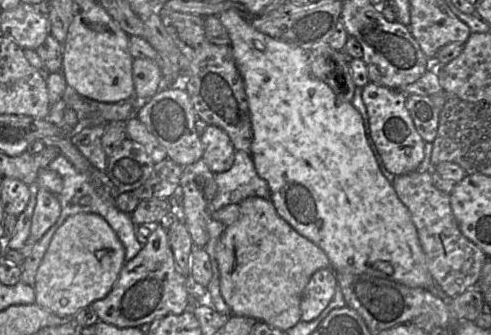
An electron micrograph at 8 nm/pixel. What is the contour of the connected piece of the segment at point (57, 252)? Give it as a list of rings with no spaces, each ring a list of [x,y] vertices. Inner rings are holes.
[[[84,212],[69,216],[54,233],[37,269],[34,284],[35,304],[59,317],[74,317],[79,310],[107,296],[125,263],[125,248],[102,216]]]

